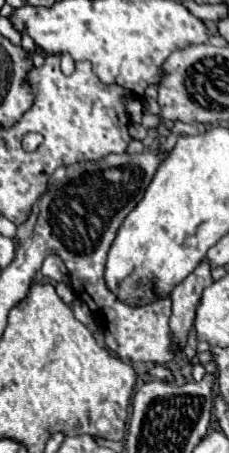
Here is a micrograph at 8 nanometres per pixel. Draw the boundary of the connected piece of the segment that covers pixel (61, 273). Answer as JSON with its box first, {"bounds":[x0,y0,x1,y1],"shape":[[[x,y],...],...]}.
{"bounds":[41,255,67,281],"shape":[[[49,255],[45,261],[43,261],[43,267],[41,267],[41,273],[53,281],[67,281],[67,267],[63,265],[61,257],[59,255]]]}

